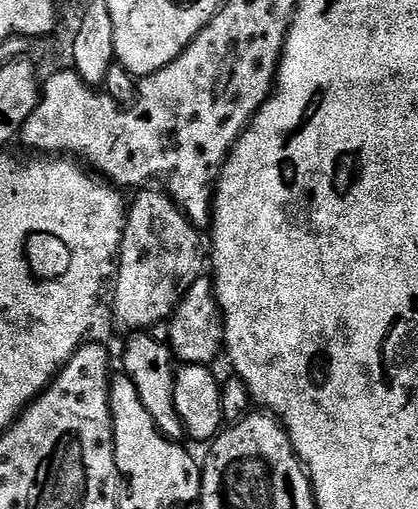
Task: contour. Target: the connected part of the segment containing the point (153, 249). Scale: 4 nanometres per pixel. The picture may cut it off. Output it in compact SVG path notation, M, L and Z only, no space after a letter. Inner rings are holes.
M158 187L143 188L142 194L129 202L126 230L116 258L114 313L126 331L150 331L156 324L169 322L188 287L204 273L199 230L169 193L154 188Z

